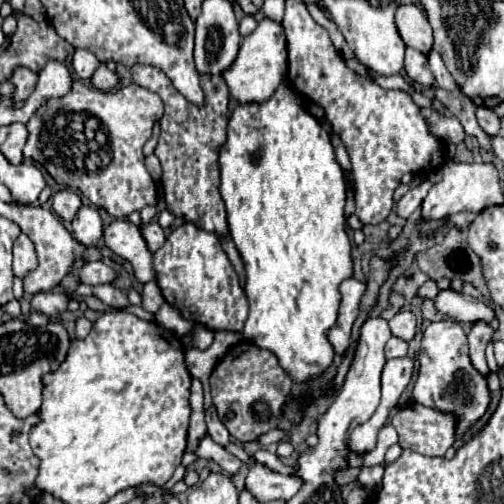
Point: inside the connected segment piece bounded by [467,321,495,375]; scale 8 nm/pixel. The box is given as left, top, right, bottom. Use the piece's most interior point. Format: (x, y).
(481, 333)

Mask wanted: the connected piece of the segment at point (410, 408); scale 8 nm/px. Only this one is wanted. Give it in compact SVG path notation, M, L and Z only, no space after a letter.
M419 403L401 407L391 423L399 433L399 445L421 455L445 455L455 443L455 417Z

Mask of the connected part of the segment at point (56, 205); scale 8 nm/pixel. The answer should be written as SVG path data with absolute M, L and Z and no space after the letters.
M61 189L59 193L55 193L51 207L63 221L73 221L77 211L81 209L81 197L69 189Z

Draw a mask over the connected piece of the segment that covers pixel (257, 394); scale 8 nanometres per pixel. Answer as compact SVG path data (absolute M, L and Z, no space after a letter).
M241 341L217 363L217 367L211 371L209 383L217 415L239 443L255 441L267 431L279 427L281 407L291 391L291 379L279 367L273 353Z

